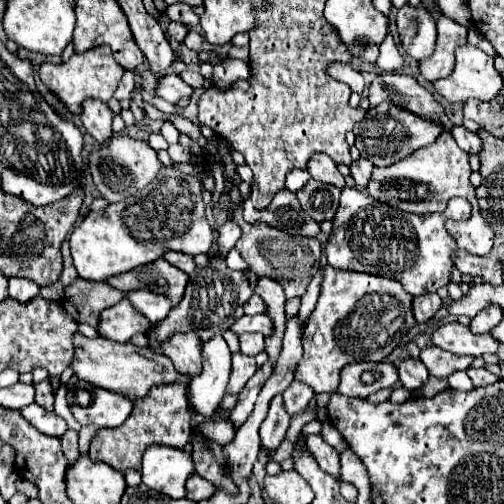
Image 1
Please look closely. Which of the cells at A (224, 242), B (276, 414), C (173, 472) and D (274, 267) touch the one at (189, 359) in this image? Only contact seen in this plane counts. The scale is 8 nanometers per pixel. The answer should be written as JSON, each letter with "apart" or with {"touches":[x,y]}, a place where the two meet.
{"A":"apart","B":"apart","C":"apart","D":"apart"}

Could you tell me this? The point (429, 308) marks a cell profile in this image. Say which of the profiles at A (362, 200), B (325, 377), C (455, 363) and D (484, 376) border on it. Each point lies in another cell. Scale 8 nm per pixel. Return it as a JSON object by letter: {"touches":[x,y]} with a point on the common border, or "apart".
{"A":{"touches":[425,293]},"B":{"touches":[412,311]},"C":"apart","D":"apart"}

